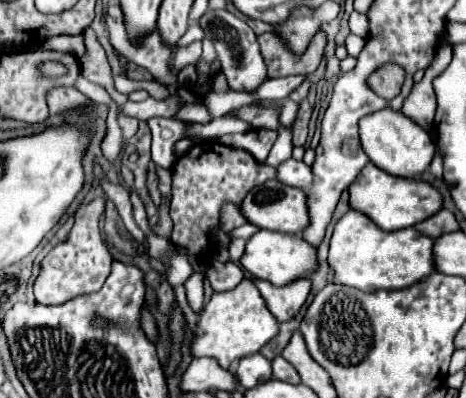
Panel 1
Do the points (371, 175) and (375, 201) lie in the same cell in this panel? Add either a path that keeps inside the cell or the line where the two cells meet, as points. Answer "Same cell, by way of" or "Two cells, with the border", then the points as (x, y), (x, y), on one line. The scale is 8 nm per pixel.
Same cell, by way of (375, 188)

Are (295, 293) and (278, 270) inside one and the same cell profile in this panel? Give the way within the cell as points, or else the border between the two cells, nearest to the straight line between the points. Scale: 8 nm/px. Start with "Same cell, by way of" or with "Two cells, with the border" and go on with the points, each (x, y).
Two cells, with the border (255, 280), (260, 279), (268, 281), (268, 284), (273, 284), (276, 286), (285, 286), (290, 285), (293, 281), (298, 281), (300, 278), (309, 278)

